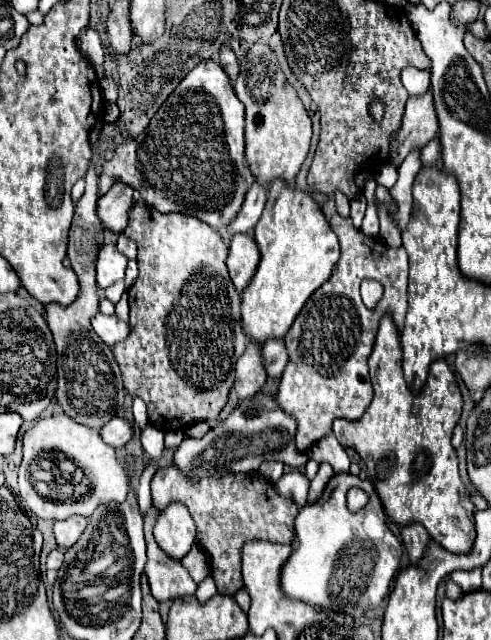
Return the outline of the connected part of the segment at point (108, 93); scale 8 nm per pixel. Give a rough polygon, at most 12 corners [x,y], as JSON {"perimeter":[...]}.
{"perimeter":[[100,79],[102,97],[106,101],[116,101],[118,97],[114,81]]}

